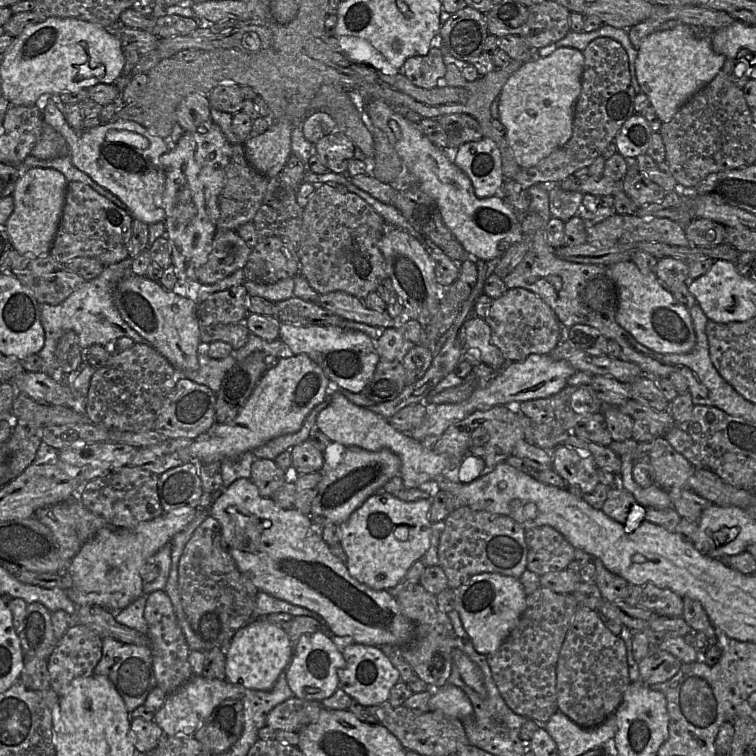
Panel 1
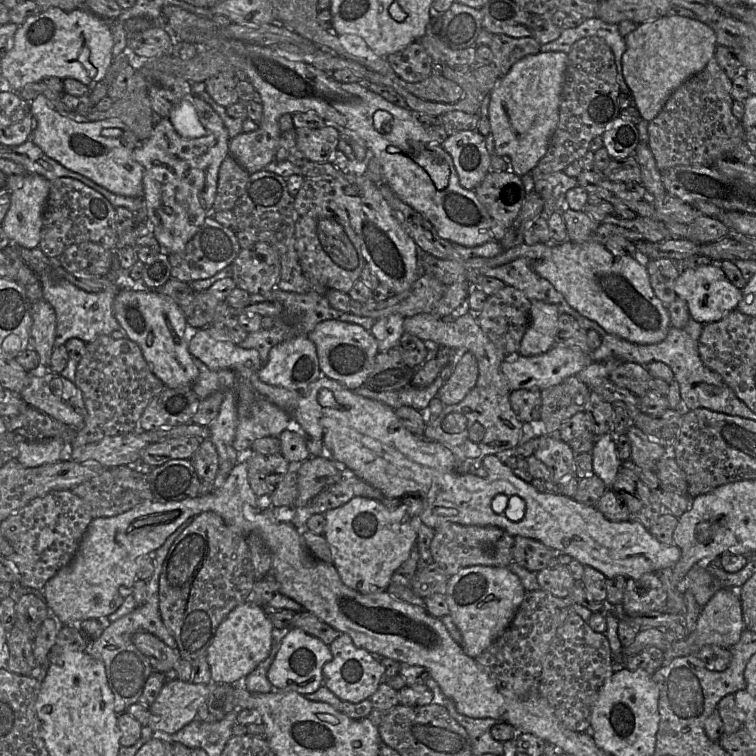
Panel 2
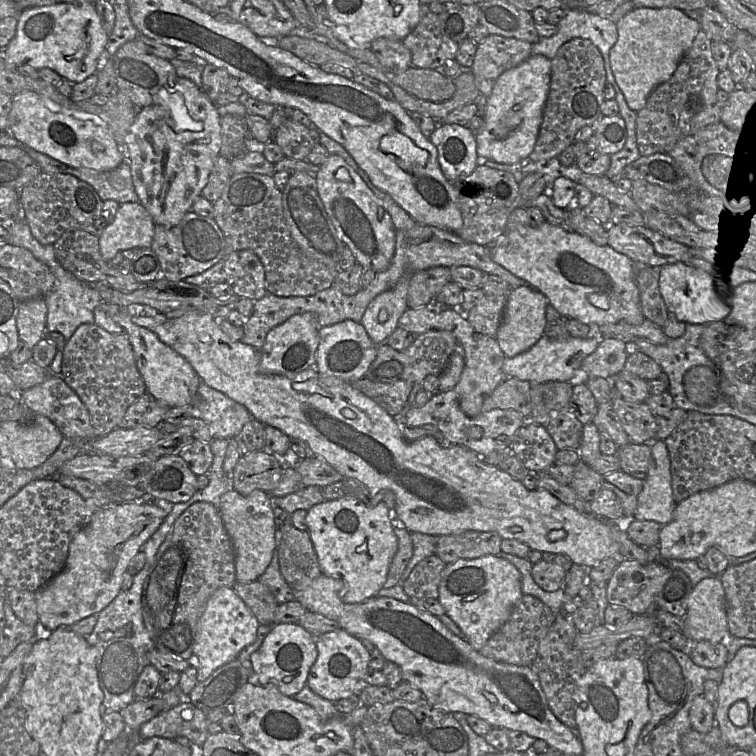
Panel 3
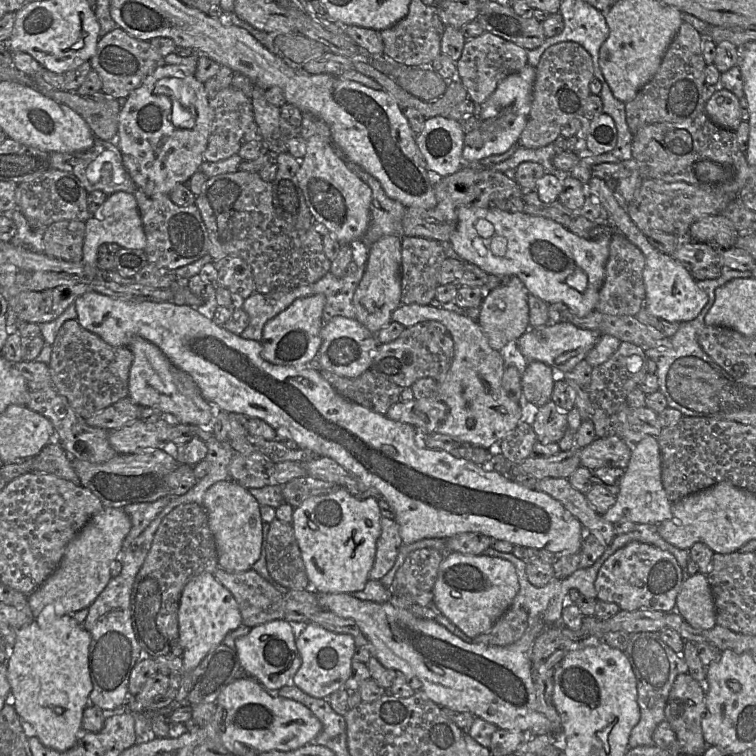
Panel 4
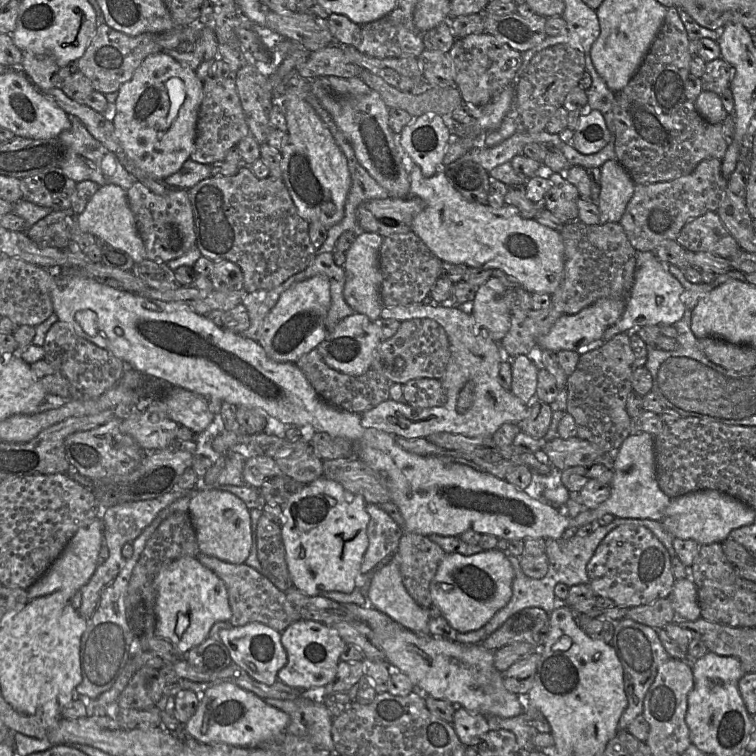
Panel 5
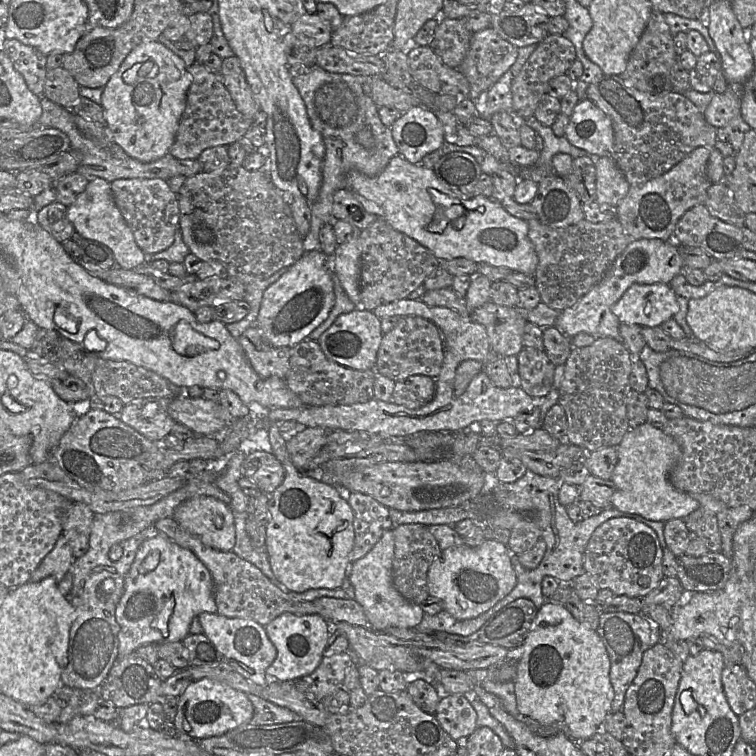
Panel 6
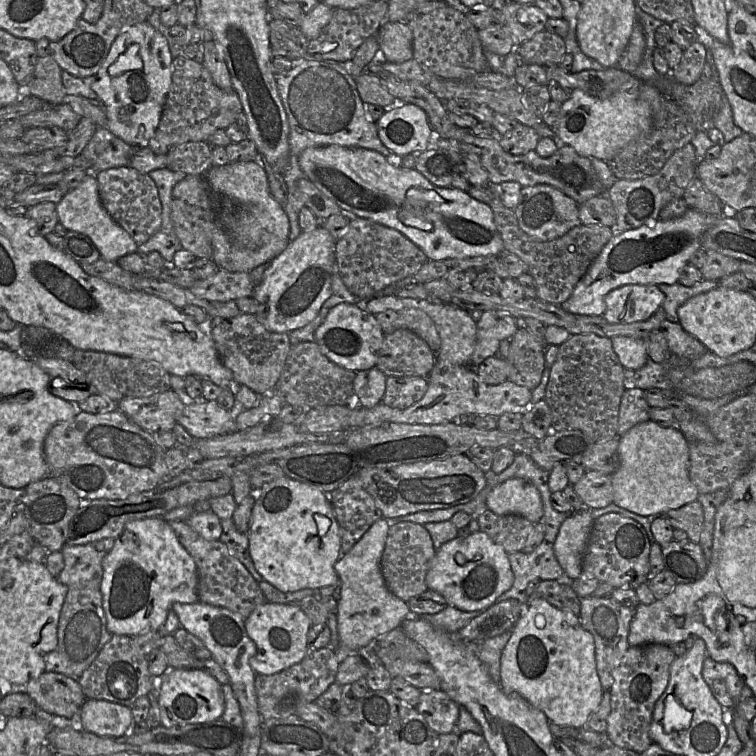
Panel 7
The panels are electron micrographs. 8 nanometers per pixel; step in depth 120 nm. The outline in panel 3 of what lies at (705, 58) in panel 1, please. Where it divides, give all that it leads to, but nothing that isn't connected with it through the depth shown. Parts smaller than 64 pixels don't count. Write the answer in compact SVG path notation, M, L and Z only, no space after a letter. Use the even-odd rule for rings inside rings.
M635 8L616 27L618 39L610 51L611 69L629 108L637 113L653 90L675 73L701 31L701 24L676 8Z

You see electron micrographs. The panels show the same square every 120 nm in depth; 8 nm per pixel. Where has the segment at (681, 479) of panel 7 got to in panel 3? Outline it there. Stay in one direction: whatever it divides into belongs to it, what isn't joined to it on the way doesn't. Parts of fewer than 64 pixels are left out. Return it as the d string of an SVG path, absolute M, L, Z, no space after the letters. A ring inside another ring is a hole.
M653 440L649 444L653 465L643 480L633 518L664 525L672 521L677 504L672 490L670 458L664 441Z

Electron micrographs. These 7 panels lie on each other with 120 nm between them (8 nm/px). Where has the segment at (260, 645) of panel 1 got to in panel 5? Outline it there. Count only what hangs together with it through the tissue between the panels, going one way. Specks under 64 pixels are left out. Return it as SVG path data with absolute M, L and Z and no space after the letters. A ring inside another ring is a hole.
M183 557L166 565L156 575L153 584L156 592L156 632L182 655L209 638L214 624L231 619L232 610L224 582L196 558Z

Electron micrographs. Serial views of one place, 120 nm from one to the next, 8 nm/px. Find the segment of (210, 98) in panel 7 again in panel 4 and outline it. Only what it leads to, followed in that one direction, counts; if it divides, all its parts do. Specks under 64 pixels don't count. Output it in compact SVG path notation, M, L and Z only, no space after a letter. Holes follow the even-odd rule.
M230 86L209 100L213 112L204 161L217 162L238 154L243 137L254 113L251 99L241 90Z

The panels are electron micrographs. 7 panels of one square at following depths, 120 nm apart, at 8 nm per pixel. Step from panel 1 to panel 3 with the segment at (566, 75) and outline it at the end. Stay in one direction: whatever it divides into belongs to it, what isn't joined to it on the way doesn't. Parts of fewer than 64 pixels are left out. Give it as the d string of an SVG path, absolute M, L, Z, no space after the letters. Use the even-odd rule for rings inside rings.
M531 55L497 79L486 100L482 128L475 134L478 157L505 164L529 158L539 134L550 81L551 59L543 55Z

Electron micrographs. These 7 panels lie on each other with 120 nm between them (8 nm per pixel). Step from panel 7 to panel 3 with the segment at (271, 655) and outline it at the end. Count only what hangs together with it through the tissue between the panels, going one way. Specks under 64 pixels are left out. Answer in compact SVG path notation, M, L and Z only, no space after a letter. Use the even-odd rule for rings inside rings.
M345 630L325 633L316 638L317 658L310 668L306 686L320 697L335 702L348 698L359 692L368 684L364 682L365 675L369 669L370 656L361 640L349 634Z

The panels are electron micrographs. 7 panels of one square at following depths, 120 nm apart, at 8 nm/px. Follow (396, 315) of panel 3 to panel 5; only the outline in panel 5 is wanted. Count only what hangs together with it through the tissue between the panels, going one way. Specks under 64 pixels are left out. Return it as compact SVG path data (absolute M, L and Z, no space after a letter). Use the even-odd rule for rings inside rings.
M361 232L356 237L350 249L346 252L343 266L346 275L344 298L348 305L356 312L366 315L370 320L379 322L383 304L380 299L382 273L379 266L379 250L383 236Z

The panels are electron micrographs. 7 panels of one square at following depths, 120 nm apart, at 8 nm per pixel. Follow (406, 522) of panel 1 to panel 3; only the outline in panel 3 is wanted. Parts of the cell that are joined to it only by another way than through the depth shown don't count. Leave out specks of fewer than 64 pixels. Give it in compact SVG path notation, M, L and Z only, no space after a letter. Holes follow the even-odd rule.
M346 496L314 505L307 511L307 532L313 543L321 573L339 584L339 598L345 603L360 603L377 597L384 588L398 539L385 503L369 506Z

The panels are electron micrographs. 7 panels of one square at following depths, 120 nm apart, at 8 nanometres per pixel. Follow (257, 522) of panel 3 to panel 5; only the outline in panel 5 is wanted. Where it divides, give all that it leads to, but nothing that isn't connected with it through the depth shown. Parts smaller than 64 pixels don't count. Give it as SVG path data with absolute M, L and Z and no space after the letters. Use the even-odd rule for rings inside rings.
M218 489L196 492L189 503L191 517L200 552L232 564L244 564L253 541L250 509L236 495Z

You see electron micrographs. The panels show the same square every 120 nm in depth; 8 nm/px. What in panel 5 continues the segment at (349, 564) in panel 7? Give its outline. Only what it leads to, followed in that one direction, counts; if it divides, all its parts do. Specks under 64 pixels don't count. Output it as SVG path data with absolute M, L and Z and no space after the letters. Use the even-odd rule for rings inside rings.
M397 553L369 576L367 598L371 607L387 615L402 627L429 635L429 617L406 591L399 569Z

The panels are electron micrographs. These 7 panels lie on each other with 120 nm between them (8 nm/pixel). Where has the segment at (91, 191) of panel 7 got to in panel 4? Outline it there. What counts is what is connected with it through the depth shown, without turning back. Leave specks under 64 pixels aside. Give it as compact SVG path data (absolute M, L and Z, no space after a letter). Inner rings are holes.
M116 192L108 195L100 208L85 222L83 243L83 260L87 276L98 276L97 253L103 244L115 243L122 248L145 250L146 235L144 232L137 201L132 193Z

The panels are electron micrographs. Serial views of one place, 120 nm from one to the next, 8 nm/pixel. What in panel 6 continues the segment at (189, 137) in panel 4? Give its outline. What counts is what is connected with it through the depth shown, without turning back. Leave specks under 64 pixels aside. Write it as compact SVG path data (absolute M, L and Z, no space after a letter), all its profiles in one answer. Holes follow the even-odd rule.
M159 40L141 43L104 86L101 105L112 139L128 156L148 163L169 154L192 82L185 62Z

